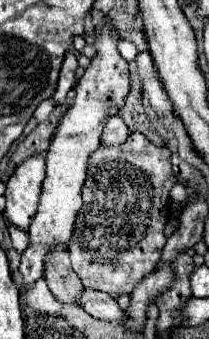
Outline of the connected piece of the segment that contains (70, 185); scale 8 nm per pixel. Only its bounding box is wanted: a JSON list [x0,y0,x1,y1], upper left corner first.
[19,23,129,285]

